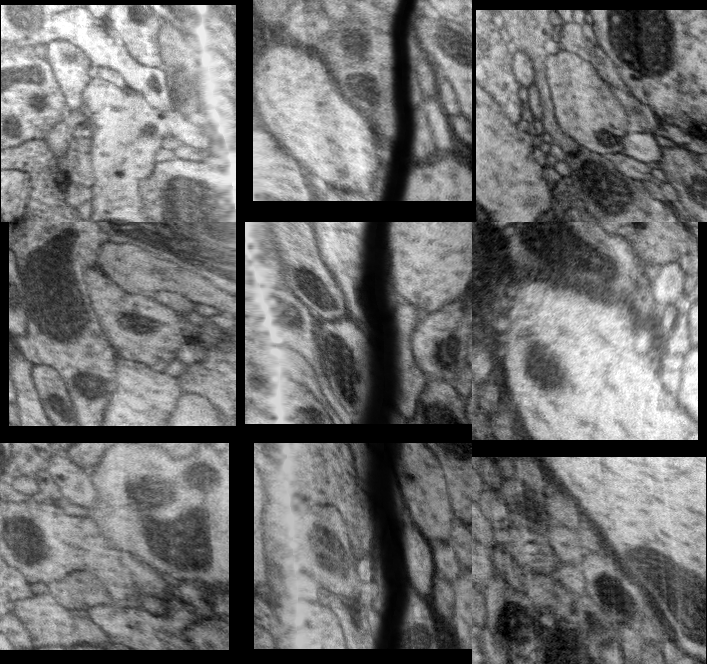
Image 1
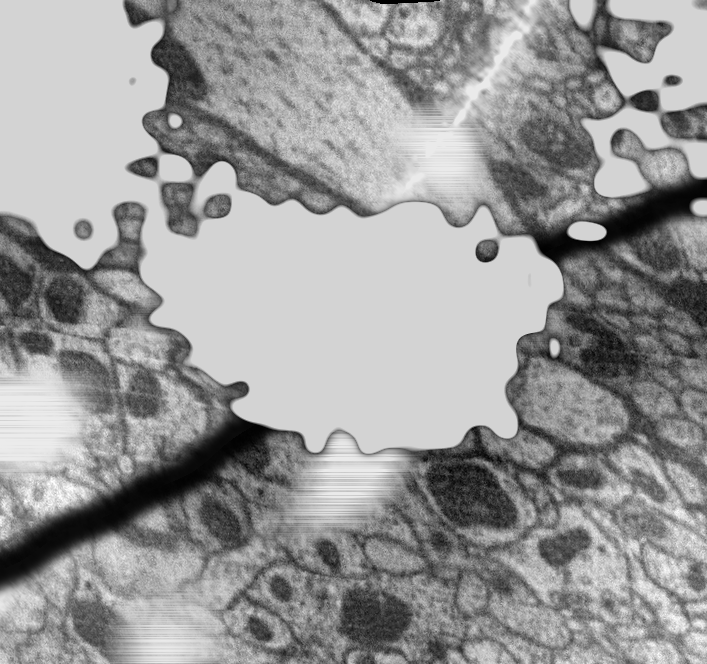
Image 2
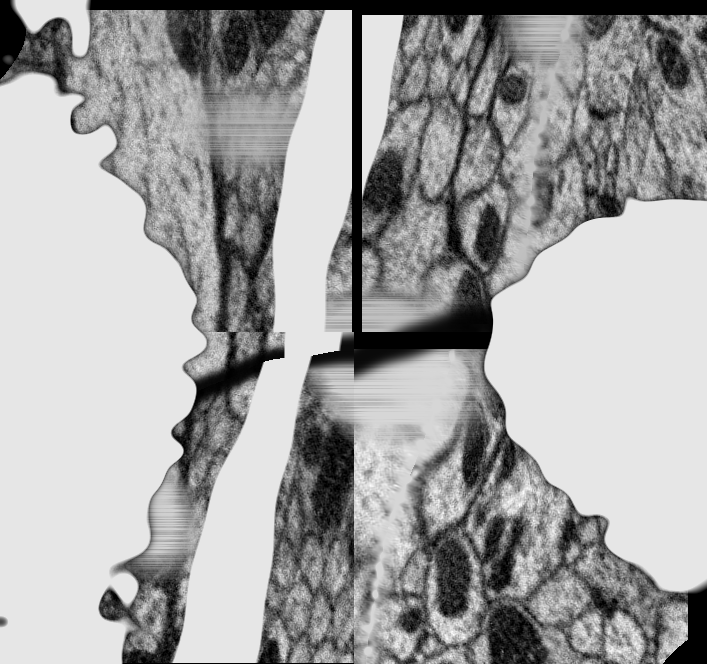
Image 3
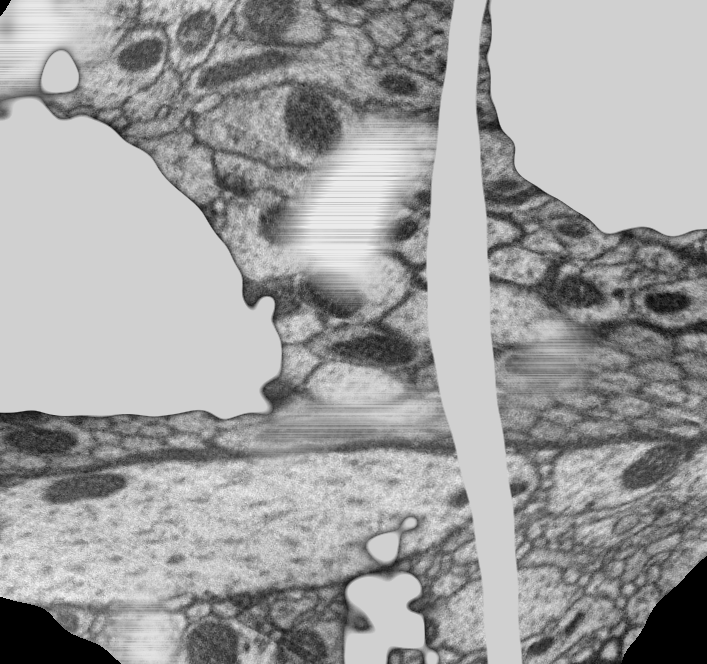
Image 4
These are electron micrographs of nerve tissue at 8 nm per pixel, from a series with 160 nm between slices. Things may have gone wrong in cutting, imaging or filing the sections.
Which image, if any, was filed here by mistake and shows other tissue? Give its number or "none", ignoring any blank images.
none

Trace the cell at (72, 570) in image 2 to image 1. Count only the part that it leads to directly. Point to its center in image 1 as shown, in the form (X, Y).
(81, 588)

